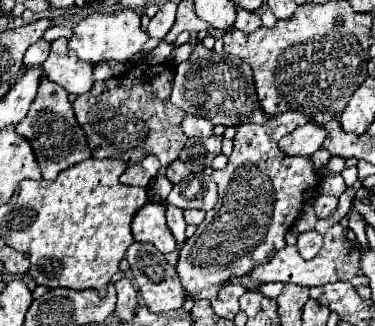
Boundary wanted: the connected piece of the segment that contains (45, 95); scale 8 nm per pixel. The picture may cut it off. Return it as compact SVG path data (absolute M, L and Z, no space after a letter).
M47 77L41 79L37 97L35 97L27 117L17 125L17 133L21 133L31 143L37 163L41 167L43 179L47 179L47 181L55 179L59 171L73 167L75 163L81 163L91 157L87 137L85 137L83 129L77 125L73 107L67 99L67 91L61 89L61 85L49 81Z

